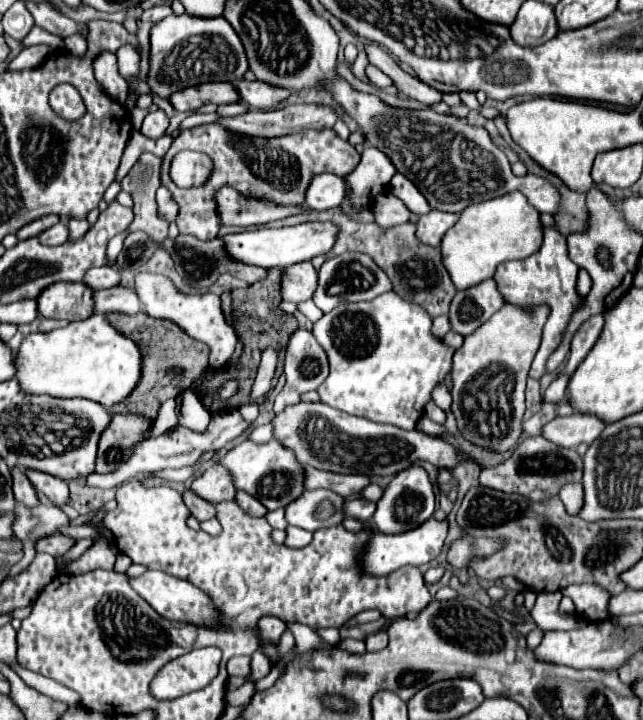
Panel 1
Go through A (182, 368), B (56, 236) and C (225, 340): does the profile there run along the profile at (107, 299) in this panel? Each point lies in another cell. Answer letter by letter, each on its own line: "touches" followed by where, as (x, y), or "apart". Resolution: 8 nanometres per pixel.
A: touches (123, 312)
B: apart
C: touches (139, 298)

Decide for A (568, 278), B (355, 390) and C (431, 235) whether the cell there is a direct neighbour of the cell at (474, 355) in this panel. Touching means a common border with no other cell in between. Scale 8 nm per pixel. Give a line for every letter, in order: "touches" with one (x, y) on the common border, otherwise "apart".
A: touches (542, 329)
B: touches (452, 363)
C: apart

